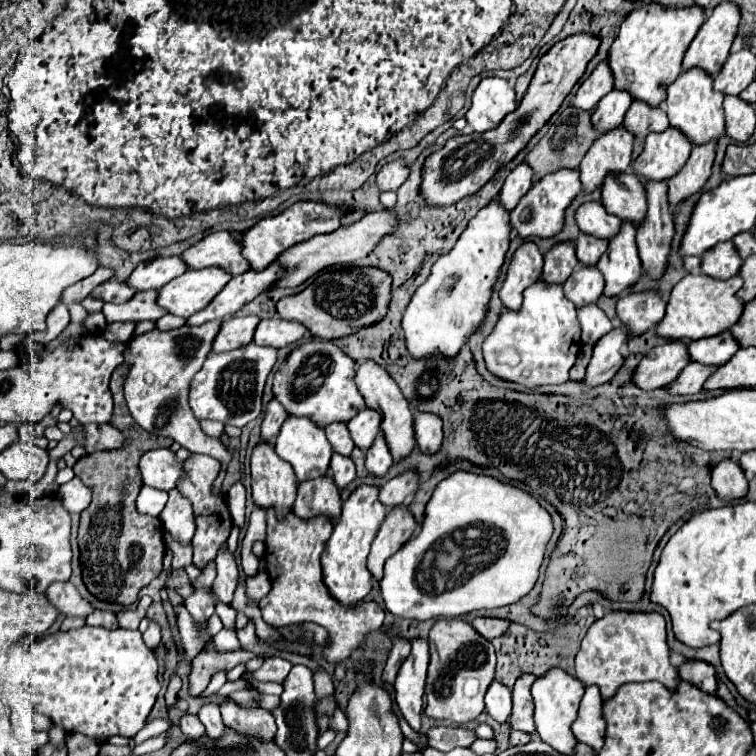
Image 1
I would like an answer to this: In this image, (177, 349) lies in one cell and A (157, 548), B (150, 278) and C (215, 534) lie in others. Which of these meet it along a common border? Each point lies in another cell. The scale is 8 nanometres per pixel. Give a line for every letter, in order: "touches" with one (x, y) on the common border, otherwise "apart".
A: touches (130, 410)
B: apart
C: touches (207, 455)

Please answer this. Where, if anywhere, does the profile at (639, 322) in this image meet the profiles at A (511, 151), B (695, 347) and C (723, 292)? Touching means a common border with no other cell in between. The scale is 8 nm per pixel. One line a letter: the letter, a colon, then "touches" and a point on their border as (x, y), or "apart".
A: apart
B: apart
C: touches (664, 315)

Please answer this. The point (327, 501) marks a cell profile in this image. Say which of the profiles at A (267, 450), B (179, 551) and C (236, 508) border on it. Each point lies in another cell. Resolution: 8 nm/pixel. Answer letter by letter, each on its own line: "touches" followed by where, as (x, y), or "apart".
A: touches (295, 496)
B: apart
C: apart

